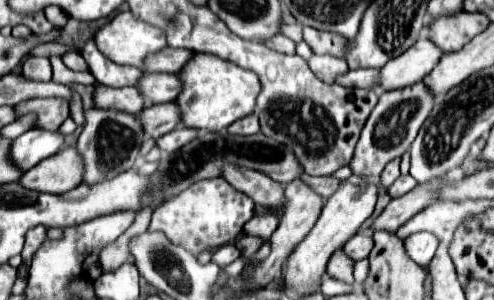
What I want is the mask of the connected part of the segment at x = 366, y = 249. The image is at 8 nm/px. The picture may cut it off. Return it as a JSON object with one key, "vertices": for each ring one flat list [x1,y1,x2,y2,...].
{"vertices":[[356,232,342,248,352,260,362,260,362,258,368,258,368,254,372,252,372,246,374,246,372,236]]}

